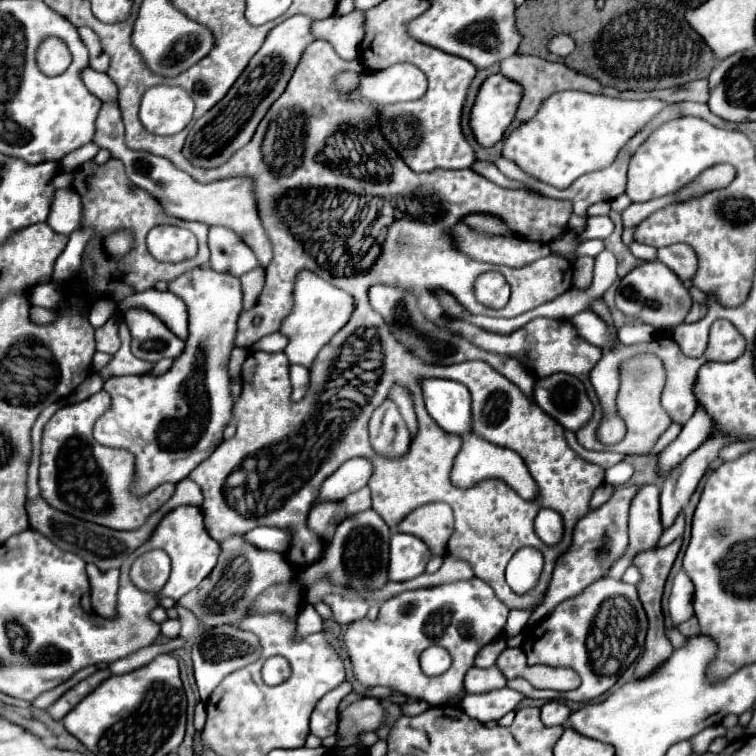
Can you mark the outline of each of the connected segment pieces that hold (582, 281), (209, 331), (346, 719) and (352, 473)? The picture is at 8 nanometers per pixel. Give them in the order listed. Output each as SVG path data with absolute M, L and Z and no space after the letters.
M579 257L573 263L573 287L583 289L591 287L593 279L593 257Z
M193 269L169 283L173 295L179 295L189 313L189 339L187 347L173 367L161 375L125 375L107 379L105 391L111 395L111 409L103 413L95 427L93 437L97 443L107 447L123 447L135 455L135 479L131 483L131 495L147 495L161 483L183 481L203 459L207 459L217 445L223 441L223 429L231 421L233 399L229 393L229 373L227 361L233 349L233 337L237 331L237 317L241 313L241 283L233 275L215 273L213 269Z
M361 697L359 701L351 703L345 711L341 711L337 733L343 735L343 739L335 745L335 749L347 747L347 745L361 745L357 735L363 731L375 731L381 725L383 715L385 713L379 699Z
M365 457L349 459L331 477L327 477L323 481L313 505L327 503L327 501L343 501L347 495L365 487L369 477L371 477L371 461L369 459L365 459Z

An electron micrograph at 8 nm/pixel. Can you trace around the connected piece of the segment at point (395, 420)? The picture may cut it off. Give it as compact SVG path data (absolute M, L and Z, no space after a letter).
M389 399L373 412L369 421L369 437L375 452L388 458L397 459L409 451L409 431L395 403Z

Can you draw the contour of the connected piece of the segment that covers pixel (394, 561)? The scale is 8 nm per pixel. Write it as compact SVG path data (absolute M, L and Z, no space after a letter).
M393 533L389 557L389 581L407 581L425 571L431 553L415 535Z

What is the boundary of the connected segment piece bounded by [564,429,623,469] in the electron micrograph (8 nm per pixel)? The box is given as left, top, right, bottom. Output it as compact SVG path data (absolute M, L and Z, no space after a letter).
M565 429L564 431L565 439L568 445L585 461L591 461L591 463L595 463L595 465L599 465L599 467L603 467L603 469L609 469L609 467L613 467L615 463L619 463L623 457L619 455L619 453L607 453L607 451L589 451L589 449L585 449L582 447L577 439L574 432Z

